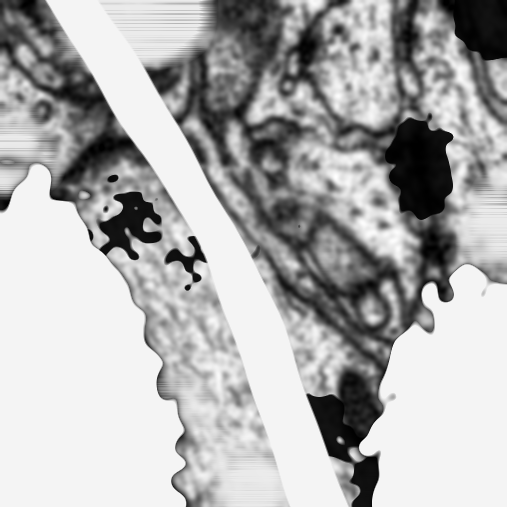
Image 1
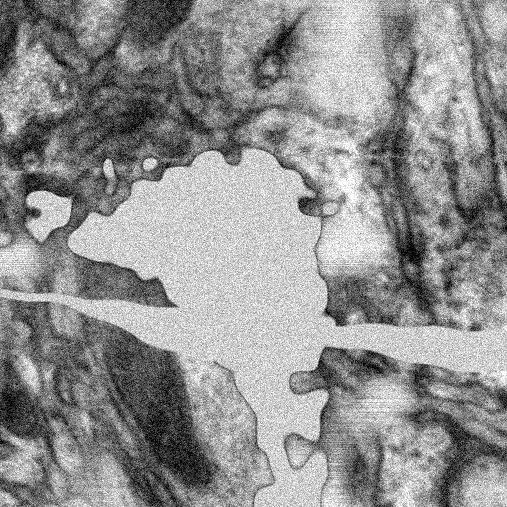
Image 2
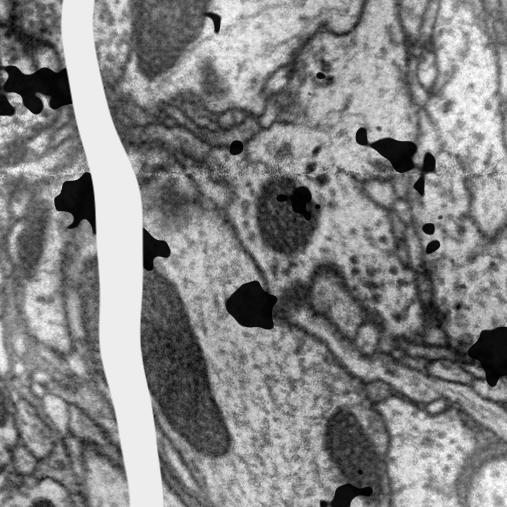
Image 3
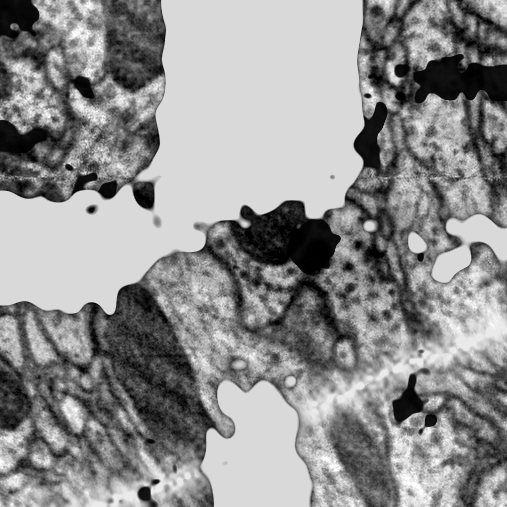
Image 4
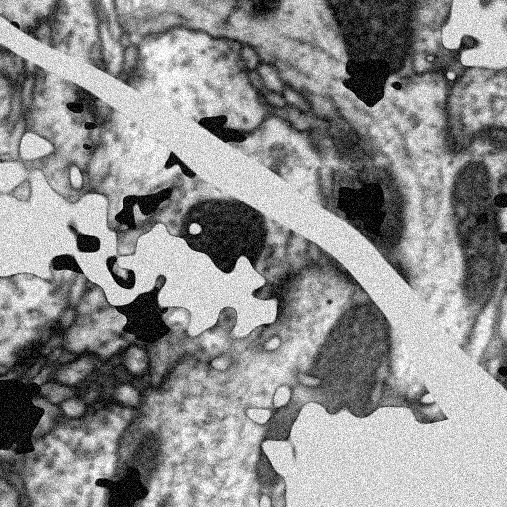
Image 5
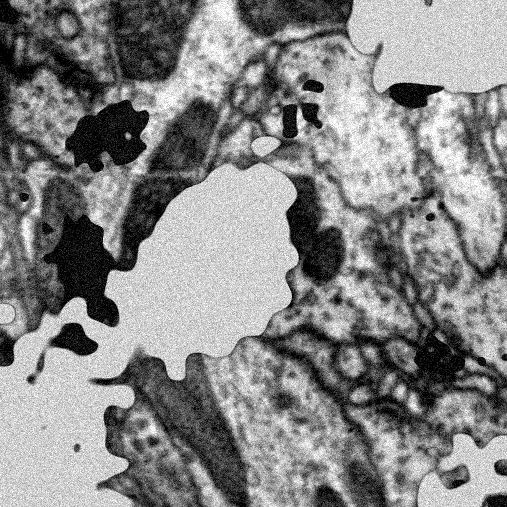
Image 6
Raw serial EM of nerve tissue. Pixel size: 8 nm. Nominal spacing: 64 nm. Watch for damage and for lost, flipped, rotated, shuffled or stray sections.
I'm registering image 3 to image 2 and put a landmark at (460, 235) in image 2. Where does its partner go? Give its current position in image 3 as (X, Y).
(474, 250)

